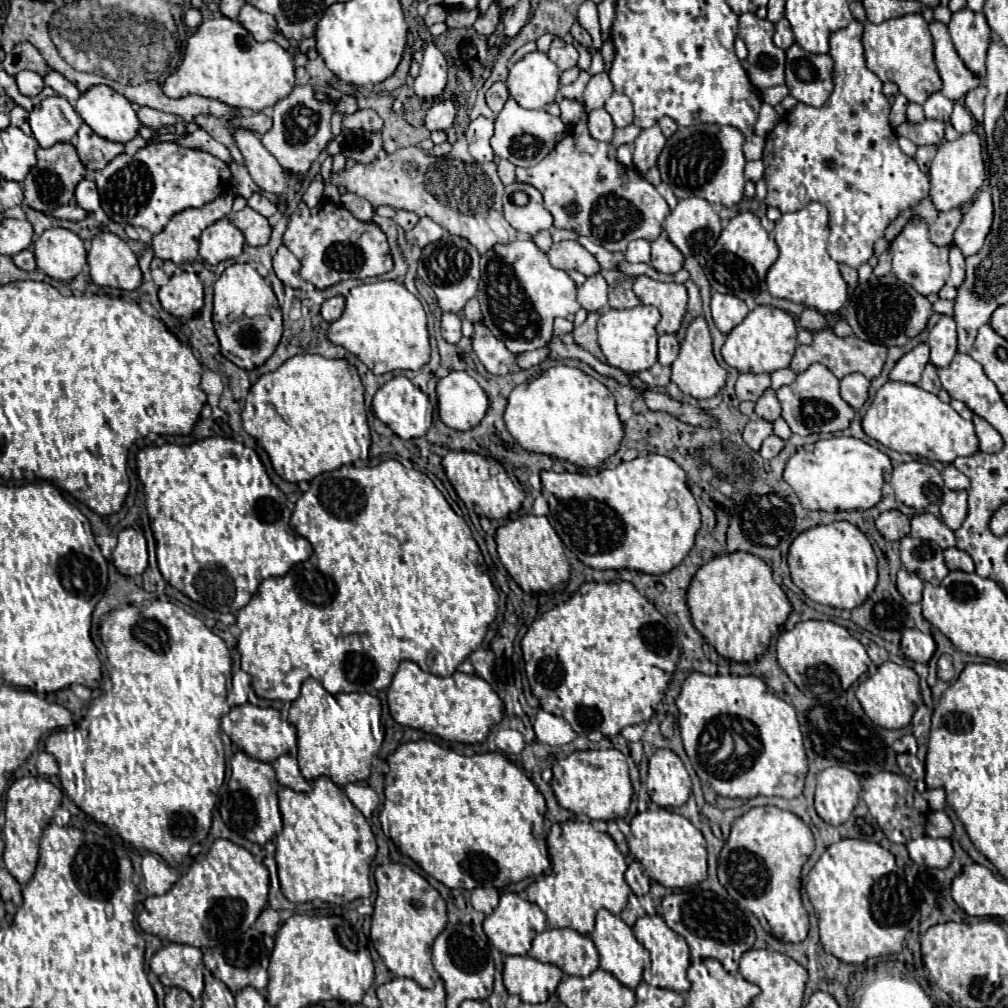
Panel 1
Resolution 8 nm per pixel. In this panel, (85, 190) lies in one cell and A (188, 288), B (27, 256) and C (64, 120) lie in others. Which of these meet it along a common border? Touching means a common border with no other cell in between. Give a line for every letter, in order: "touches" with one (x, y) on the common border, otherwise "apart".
A: apart
B: apart
C: apart

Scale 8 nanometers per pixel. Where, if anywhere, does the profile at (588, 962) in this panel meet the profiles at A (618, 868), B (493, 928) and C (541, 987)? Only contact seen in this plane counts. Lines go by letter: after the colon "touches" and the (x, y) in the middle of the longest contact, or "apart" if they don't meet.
A: touches (569, 928)
B: touches (534, 937)
C: touches (547, 962)

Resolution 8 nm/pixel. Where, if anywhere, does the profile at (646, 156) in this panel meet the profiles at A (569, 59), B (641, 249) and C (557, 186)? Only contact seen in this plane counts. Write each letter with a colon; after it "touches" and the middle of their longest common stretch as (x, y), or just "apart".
A: apart
B: apart
C: touches (636, 171)

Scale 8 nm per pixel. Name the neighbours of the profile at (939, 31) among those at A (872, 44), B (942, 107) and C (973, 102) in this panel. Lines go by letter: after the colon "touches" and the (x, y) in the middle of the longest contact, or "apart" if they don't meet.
A: touches (934, 58)
B: touches (946, 97)
C: touches (970, 90)

